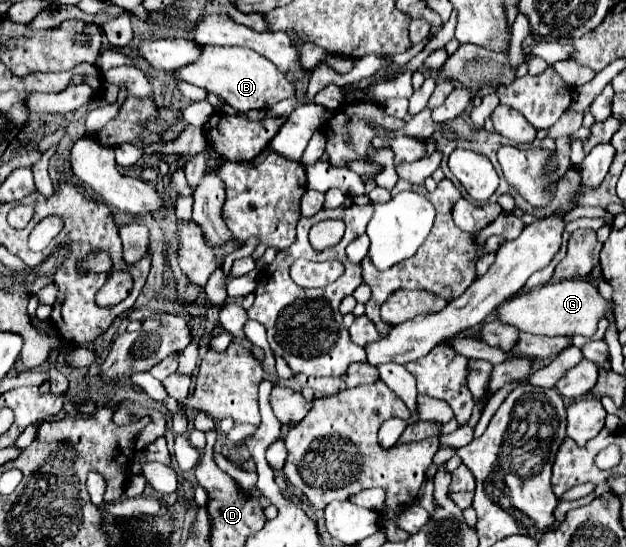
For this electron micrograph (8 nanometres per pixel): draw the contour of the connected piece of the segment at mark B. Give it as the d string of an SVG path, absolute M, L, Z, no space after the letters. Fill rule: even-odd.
M200 45L200 57L172 73L172 77L206 89L228 101L238 113L248 113L252 109L264 111L278 101L294 95L294 85L276 69L266 57L258 55L248 47L228 47L228 45Z

